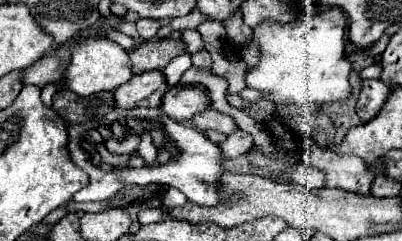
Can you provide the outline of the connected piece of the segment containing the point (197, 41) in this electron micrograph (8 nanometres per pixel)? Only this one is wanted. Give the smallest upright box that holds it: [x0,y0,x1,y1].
[182,29,204,53]

